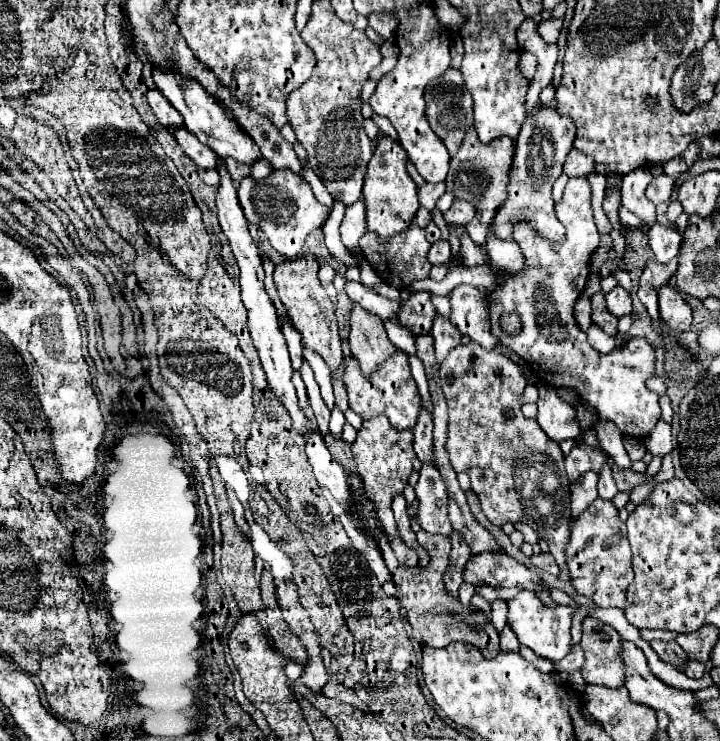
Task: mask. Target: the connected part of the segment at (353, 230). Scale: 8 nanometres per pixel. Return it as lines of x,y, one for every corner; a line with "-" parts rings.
363,199
359,203
353,203
345,211
345,219
339,227
341,231
341,243
347,249
357,249
361,235
367,231
367,213
365,213
365,203

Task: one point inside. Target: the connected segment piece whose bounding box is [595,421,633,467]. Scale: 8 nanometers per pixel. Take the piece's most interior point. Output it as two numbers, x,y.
610,438

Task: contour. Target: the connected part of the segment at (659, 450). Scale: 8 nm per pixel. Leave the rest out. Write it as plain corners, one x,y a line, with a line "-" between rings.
659,421
653,431
645,437
645,447
651,455
667,455
671,453
673,449
673,443
671,443
671,425
667,425
665,421

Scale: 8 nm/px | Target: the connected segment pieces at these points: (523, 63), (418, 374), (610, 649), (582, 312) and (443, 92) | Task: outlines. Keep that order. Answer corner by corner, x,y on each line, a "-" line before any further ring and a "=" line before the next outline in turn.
523,51
521,59
519,59
519,71
523,73
523,77
527,77
529,81
533,81
535,71
537,71
537,59
535,59
535,55
=
411,355
411,357
409,357
409,367
411,367
413,379
415,379
417,387
419,387
419,393
421,393
421,397
423,397
423,405
431,411
431,397
429,397
429,389
427,389
427,379
425,379
423,363
421,363
415,355
=
583,619
581,629
583,629
581,649
585,651
581,675
585,683
595,683
603,687
621,687
625,683
621,635
613,627
597,619
=
579,297
577,299
575,319
577,319
577,323
579,323
579,327
583,331
589,329
589,325
591,325
591,305
589,305
589,299
585,299
585,297
=
449,67
445,71
445,75
433,79
427,89
425,89
425,103
427,103
427,119
429,119
429,125
431,129
437,133
437,137
445,143
449,155
455,155
461,141
463,141
463,135
465,131
473,125
473,99
463,83
463,75
461,71

